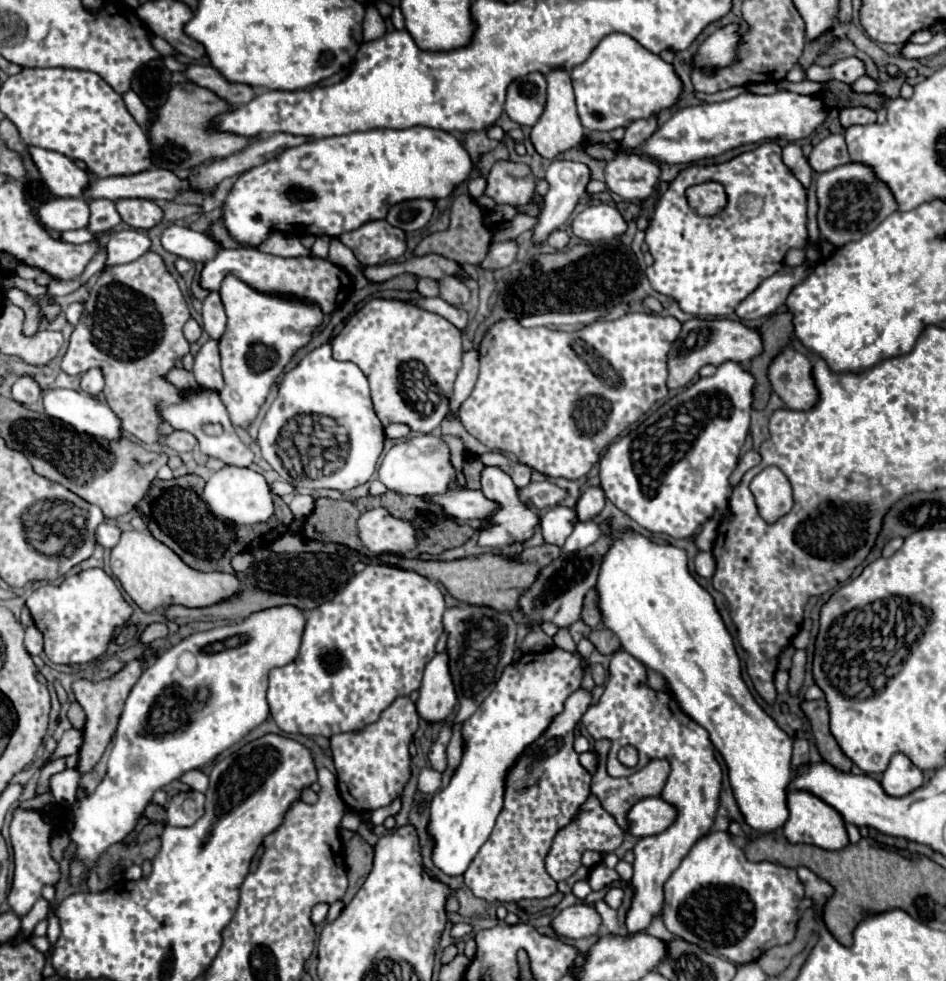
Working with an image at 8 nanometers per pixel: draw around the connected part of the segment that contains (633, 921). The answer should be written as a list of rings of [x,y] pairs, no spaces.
[[[620,650],[612,656],[606,690],[598,704],[592,704],[588,712],[582,716],[582,724],[586,726],[592,738],[608,738],[612,742],[608,754],[608,774],[610,776],[630,776],[634,768],[626,768],[618,762],[616,754],[622,746],[634,746],[640,754],[638,770],[644,768],[650,758],[666,758],[672,766],[670,776],[664,786],[662,798],[676,806],[678,818],[674,824],[654,836],[640,838],[634,846],[634,896],[630,910],[626,914],[626,930],[630,936],[644,932],[654,918],[664,912],[664,882],[678,868],[682,858],[688,854],[692,844],[710,832],[710,826],[718,808],[718,794],[722,786],[722,770],[714,756],[714,746],[708,738],[708,732],[698,726],[690,716],[686,716],[672,694],[656,692],[642,682],[646,680],[646,668],[632,658],[628,652]]]

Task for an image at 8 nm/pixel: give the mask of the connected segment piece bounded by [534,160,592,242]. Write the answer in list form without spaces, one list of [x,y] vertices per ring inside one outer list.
[[[554,160],[546,172],[550,184],[544,196],[544,212],[534,228],[534,242],[544,242],[556,228],[568,222],[578,200],[584,196],[586,186],[592,178],[592,170],[582,162]]]

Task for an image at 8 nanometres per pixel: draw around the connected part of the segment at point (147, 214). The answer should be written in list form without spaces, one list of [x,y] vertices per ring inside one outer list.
[[[134,198],[134,200],[118,200],[116,208],[118,208],[122,220],[126,224],[130,224],[132,228],[136,228],[136,230],[150,230],[164,216],[162,208],[152,200],[138,200],[138,198]]]

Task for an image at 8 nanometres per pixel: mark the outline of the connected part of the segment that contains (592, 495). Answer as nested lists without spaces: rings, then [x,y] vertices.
[[[588,488],[582,496],[580,496],[580,500],[578,500],[578,504],[576,504],[576,514],[578,514],[578,520],[580,522],[590,522],[590,520],[594,520],[600,512],[602,512],[602,508],[604,508],[604,492],[600,490],[600,488]]]

